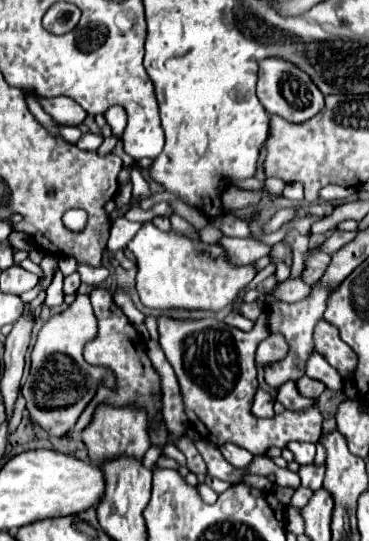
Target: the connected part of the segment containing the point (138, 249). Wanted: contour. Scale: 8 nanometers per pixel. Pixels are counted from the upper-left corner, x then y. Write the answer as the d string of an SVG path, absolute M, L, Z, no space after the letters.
M144 222L140 232L128 244L138 260L138 282L136 290L140 300L148 308L206 308L206 310L222 310L224 306L232 304L238 292L252 282L256 270L252 264L234 268L226 252L220 244L202 244L192 242L186 236L170 230L162 232L153 222Z

